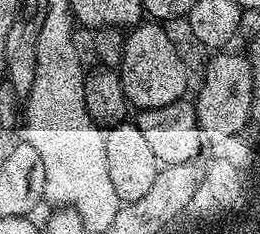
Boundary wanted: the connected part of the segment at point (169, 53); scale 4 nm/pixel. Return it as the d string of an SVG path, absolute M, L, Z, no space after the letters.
M139 23L126 33L120 72L124 95L135 110L155 109L183 100L186 94L186 65L179 46L174 45L158 23Z

